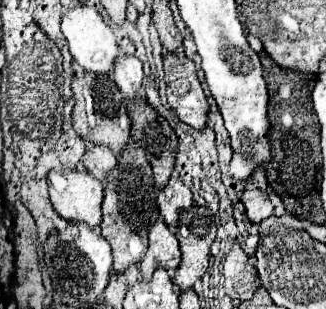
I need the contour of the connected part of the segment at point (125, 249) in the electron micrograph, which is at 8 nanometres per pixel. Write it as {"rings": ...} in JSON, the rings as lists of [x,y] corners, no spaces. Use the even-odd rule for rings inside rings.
{"rings":[[[128,144],[118,160],[118,168],[112,172],[102,202],[102,236],[110,242],[114,254],[114,270],[122,274],[128,266],[138,264],[148,250],[148,230],[160,218],[156,208],[156,190],[152,180],[152,168],[136,144]]]}

